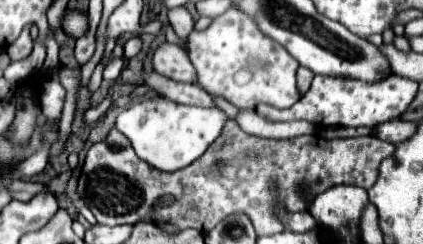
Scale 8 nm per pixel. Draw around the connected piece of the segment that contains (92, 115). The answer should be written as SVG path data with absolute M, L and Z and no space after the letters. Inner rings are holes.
M109 91L106 98L97 107L91 107L84 114L84 121L88 124L94 123L100 119L100 117L107 111L111 106L111 94Z

